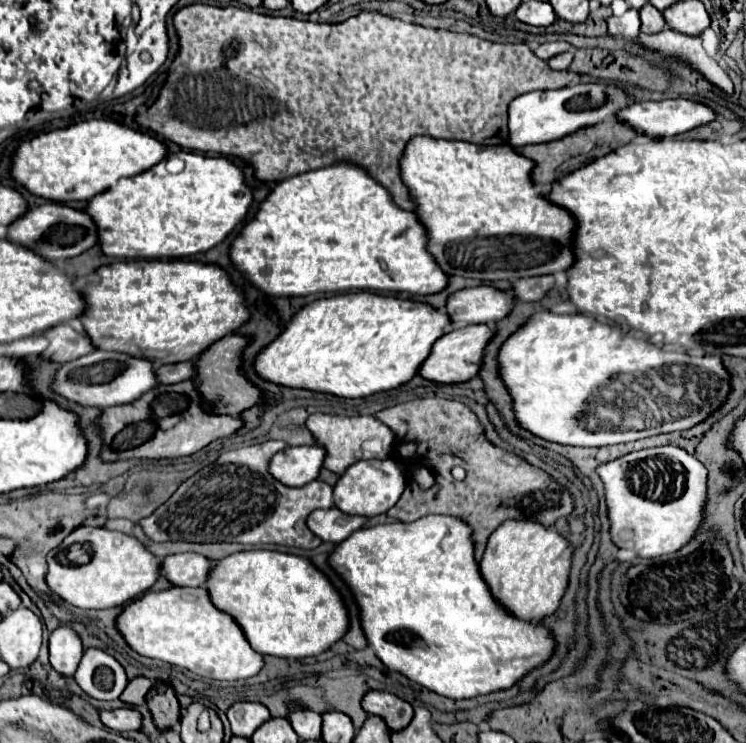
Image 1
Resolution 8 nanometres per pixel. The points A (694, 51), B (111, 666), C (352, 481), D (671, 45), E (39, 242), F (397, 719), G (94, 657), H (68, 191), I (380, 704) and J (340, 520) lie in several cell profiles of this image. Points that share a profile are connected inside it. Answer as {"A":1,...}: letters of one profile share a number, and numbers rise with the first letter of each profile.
{"A":1,"B":2,"C":3,"D":1,"E":4,"F":5,"G":2,"H":6,"I":5,"J":7}

